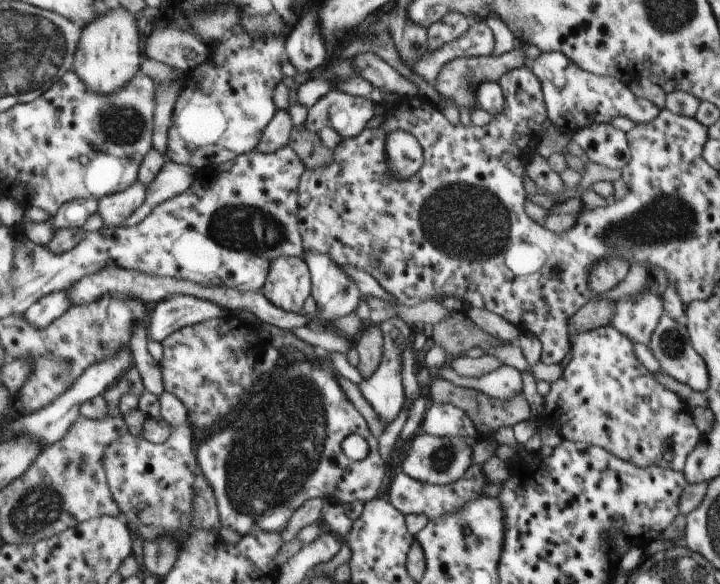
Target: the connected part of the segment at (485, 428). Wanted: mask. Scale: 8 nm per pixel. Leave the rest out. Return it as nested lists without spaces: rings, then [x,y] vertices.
[[[433,376],[433,381],[429,384],[429,396],[434,403],[449,403],[460,408],[470,418],[475,430],[483,437],[490,437],[500,426],[513,426],[519,421],[530,418],[530,406],[524,399],[523,393],[518,393],[509,401],[500,401],[469,387],[455,386],[448,380]]]

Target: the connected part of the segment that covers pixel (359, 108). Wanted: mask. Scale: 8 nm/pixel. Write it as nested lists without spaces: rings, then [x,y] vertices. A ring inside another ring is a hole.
[[[333,89],[306,110],[303,126],[312,133],[333,127],[341,138],[351,138],[365,128],[374,106],[368,97],[354,97]]]

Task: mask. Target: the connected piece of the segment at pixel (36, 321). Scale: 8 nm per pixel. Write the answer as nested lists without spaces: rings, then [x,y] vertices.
[[[68,290],[57,291],[41,298],[29,310],[26,319],[36,327],[45,328],[59,317],[62,317],[72,307],[72,300]]]

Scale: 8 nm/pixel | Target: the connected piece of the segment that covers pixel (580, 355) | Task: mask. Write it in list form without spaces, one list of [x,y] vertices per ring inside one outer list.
[[[613,326],[579,333],[575,337],[568,332],[568,341],[572,356],[562,368],[561,376],[548,383],[543,408],[537,414],[539,426],[555,425],[562,439],[603,447],[603,450],[619,454],[621,460],[639,468],[655,465],[682,472],[686,458],[701,438],[690,408],[653,379],[653,375],[635,358],[632,342]]]

